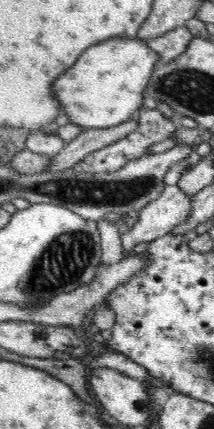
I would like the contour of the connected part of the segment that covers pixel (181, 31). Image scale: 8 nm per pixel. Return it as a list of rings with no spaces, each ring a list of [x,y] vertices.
[[[178,26],[158,38],[146,41],[146,44],[155,54],[162,56],[162,62],[172,62],[187,50],[188,42],[194,37],[186,26]]]

